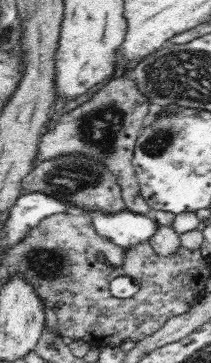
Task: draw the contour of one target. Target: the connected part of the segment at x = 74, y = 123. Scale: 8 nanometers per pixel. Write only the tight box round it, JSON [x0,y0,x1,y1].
[35,72,154,215]

